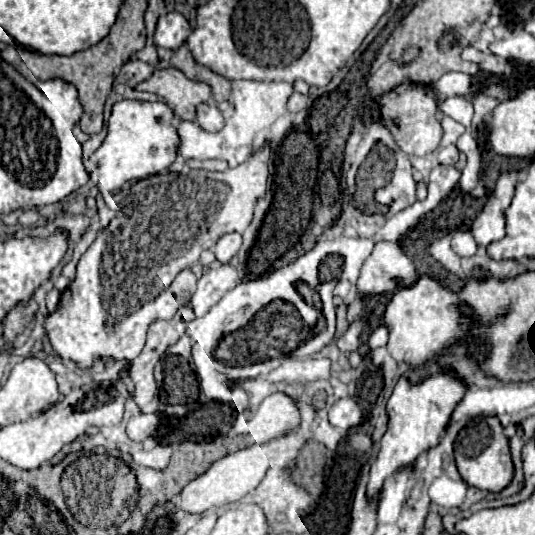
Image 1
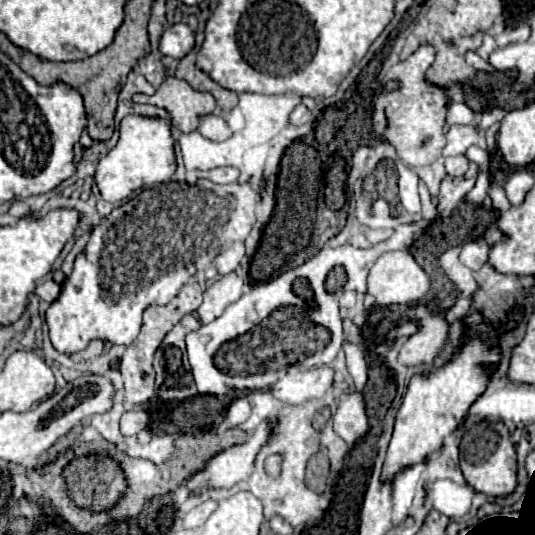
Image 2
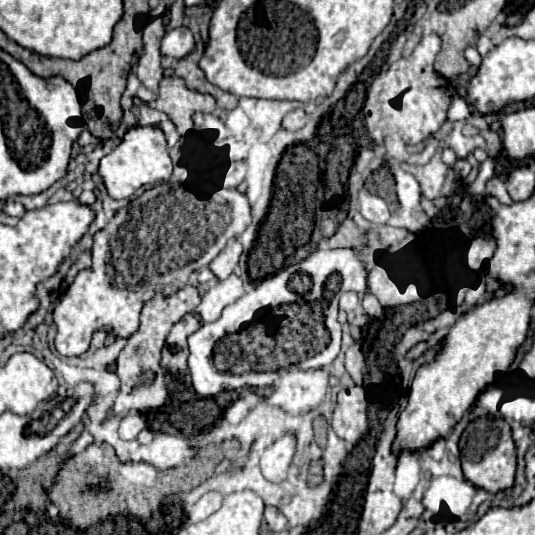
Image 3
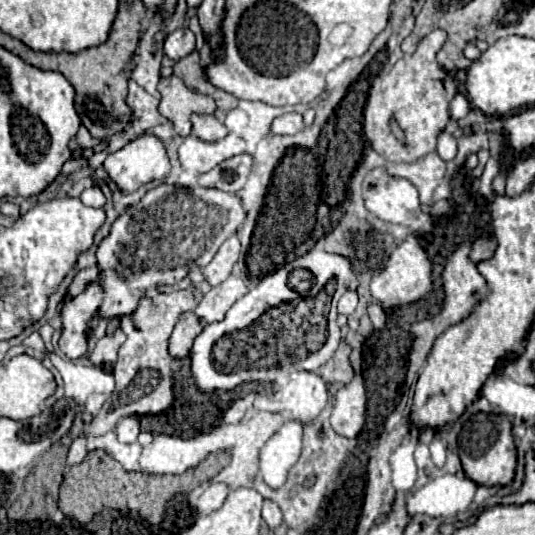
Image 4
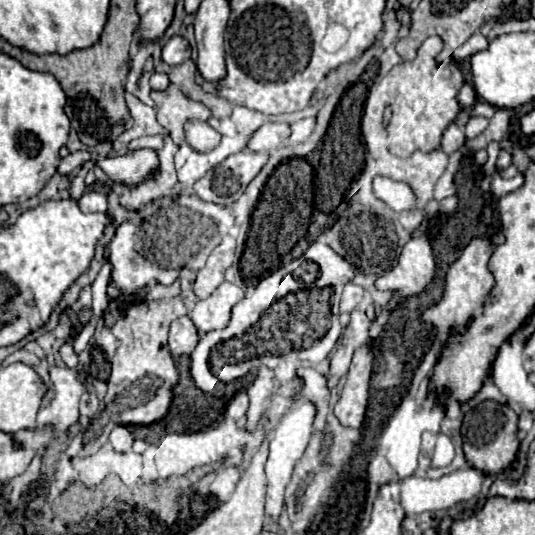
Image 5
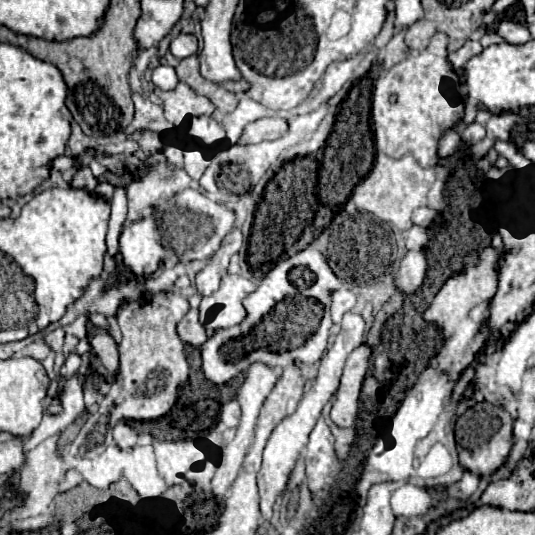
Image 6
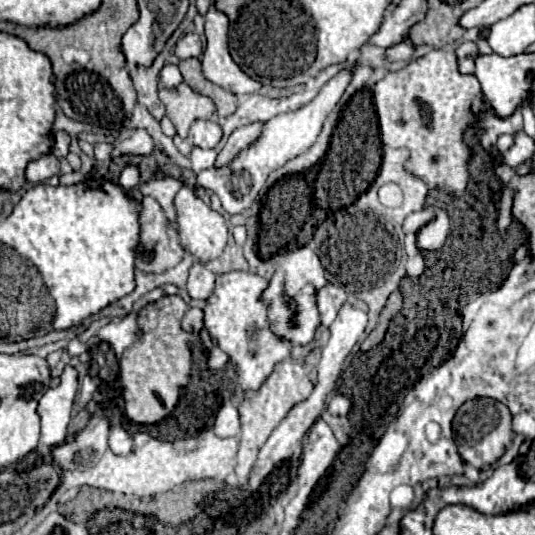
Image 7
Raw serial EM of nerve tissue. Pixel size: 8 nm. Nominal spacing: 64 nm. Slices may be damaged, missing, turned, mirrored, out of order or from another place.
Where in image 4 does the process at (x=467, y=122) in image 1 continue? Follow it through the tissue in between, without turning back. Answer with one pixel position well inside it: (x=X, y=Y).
(x=459, y=108)

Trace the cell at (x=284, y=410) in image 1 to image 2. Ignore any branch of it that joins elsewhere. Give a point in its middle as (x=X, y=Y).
(x=227, y=469)

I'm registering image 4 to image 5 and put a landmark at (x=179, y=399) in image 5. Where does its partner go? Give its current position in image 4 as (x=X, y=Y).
(x=184, y=393)

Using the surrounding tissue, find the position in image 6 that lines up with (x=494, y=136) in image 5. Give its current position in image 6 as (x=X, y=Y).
(x=489, y=142)

